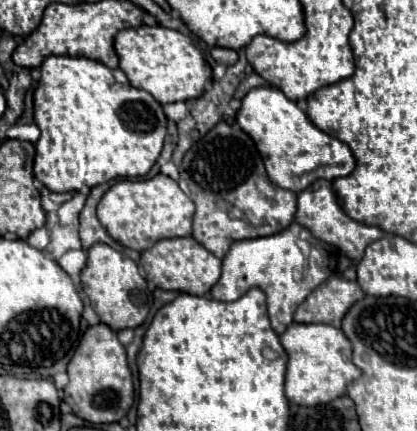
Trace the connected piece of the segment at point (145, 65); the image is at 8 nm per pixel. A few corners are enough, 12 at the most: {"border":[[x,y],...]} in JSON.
{"border":[[161,25],[115,35],[119,69],[161,105],[211,79],[191,37]]}

